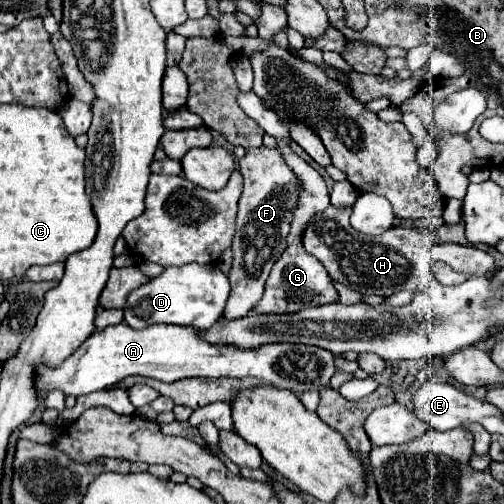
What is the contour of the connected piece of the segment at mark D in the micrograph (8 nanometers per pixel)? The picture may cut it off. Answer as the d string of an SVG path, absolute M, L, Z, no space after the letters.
M191 263L183 267L167 267L163 275L131 291L123 307L125 323L135 329L143 329L155 323L207 329L221 319L227 297L229 297L229 279L215 263L211 265Z

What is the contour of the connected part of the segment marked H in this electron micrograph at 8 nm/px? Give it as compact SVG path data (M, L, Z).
M329 205L321 215L315 215L307 229L303 231L303 247L307 253L317 257L331 279L343 283L345 287L351 287L359 293L375 293L381 297L389 297L395 291L415 291L417 277L413 275L413 255L415 251L427 251L435 243L461 243L467 245L463 223L457 223L455 227L443 225L437 231L419 231L419 229L389 229L379 237L369 237L359 231L355 231L349 225L349 207L333 207Z

